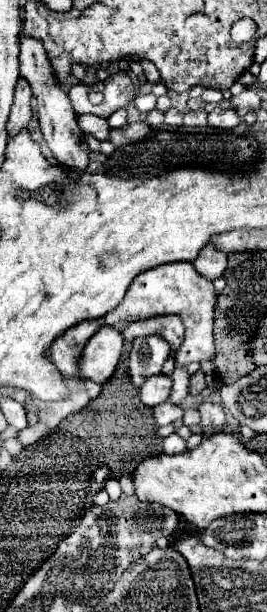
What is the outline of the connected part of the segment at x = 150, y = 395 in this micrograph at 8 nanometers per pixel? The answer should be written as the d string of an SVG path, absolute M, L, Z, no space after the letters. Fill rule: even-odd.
M164 374L150 376L150 378L146 380L146 384L140 388L140 400L142 400L146 406L162 404L162 402L168 400L170 386L172 386L170 376L164 376Z

